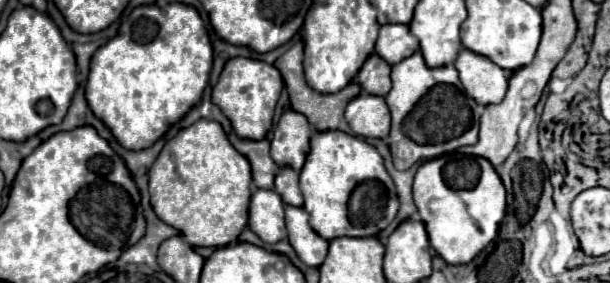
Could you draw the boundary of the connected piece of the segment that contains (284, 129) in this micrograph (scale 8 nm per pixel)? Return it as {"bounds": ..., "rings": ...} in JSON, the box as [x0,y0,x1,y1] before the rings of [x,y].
{"bounds":[273,109,311,171],"rings":[[[287,109],[283,111],[279,125],[273,133],[273,161],[279,167],[293,167],[301,171],[305,157],[309,153],[309,139],[311,139],[311,125],[305,115]]]}

